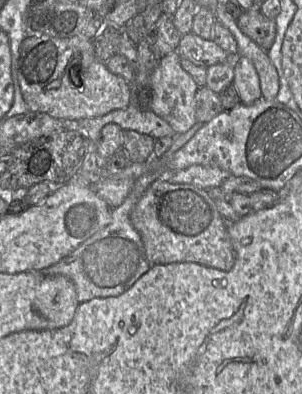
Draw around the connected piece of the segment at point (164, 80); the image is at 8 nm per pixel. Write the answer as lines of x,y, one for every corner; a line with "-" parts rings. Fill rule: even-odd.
178,52
163,56
151,75
153,98
150,110
167,121
176,134
188,132
197,123
195,95
199,88
190,74
181,67
180,60

